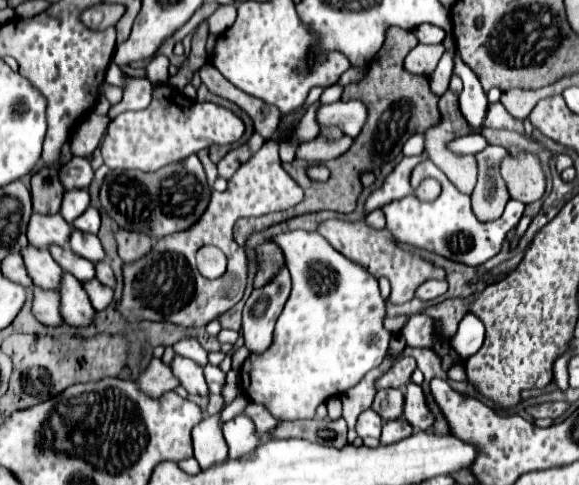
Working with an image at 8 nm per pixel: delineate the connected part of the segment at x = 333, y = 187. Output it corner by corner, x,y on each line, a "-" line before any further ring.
397,26
387,30
387,40
385,40
383,48
377,52
375,60
371,60
369,70
363,76
363,80
345,86
345,92
343,92
343,100
359,100
361,98
369,108
369,118
367,118
367,124
365,124
363,132
359,134
359,138
355,138
349,152
345,152
341,158
325,164
331,172
327,182
311,180
307,176
307,164
301,160
283,164
285,172
291,174
293,180
305,190
305,200
301,204
297,204
295,208
289,208
283,212
267,214
267,216
255,218
255,220
239,220
235,224
235,242
241,248
247,246
247,240
253,232
265,230
273,224
285,222
289,218
295,218
295,216
301,216
307,212
319,212
319,210
333,210
333,212
341,212
341,214
353,212
357,206
357,198
363,190
361,176
365,172
377,172
379,164
393,162
399,156
401,146
413,134
423,134
431,126
435,126
435,108
427,108
427,106
435,106
435,104
429,104
429,88
425,84
425,76
411,74
403,68
403,60
409,54
409,46
413,46
413,32
397,28

